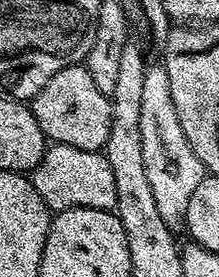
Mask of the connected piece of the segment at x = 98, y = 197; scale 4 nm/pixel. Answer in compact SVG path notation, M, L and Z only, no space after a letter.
M51 143L43 152L41 161L30 171L29 178L33 189L37 189L41 201L45 201L52 213L78 207L109 211L117 201L117 184L113 178L113 169L109 169L106 155L98 151L73 149L73 145Z

